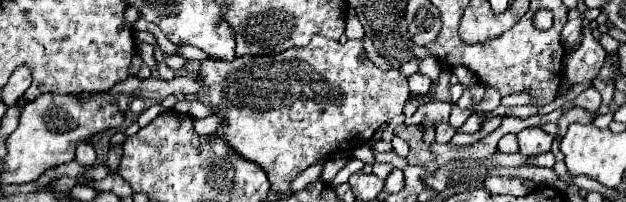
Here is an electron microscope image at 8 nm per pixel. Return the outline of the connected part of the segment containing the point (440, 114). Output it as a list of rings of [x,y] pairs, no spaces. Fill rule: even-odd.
[[[440,101],[426,103],[426,105],[420,105],[412,117],[406,118],[406,125],[410,125],[410,123],[418,125],[422,121],[432,121],[434,125],[440,125],[440,123],[448,121],[450,111],[452,111],[450,103],[440,103]]]

